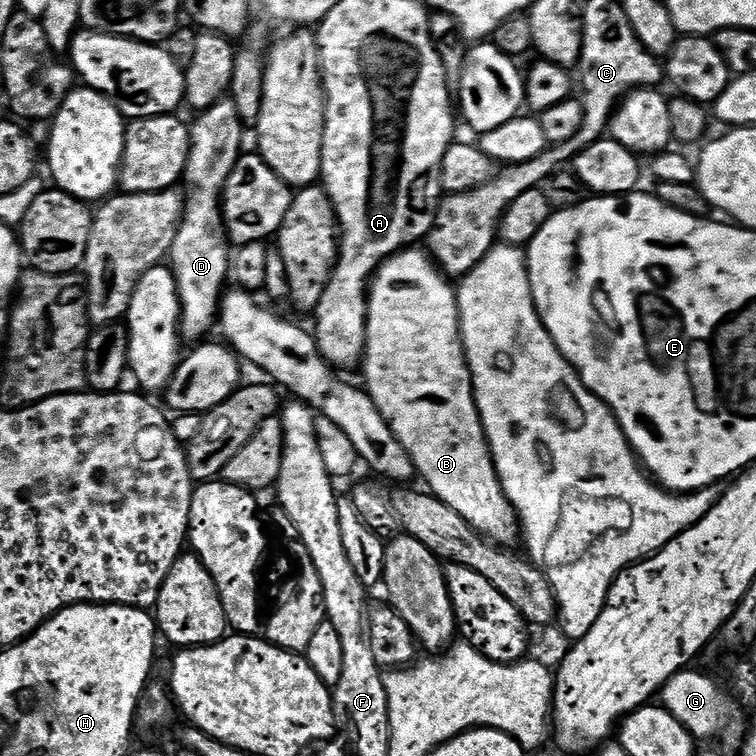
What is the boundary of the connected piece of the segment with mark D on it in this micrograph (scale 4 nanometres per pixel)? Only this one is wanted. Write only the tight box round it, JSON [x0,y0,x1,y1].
[170,98,246,341]

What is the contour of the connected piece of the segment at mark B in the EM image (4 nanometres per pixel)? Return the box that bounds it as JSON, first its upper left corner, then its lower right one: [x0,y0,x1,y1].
[362,250,522,546]

